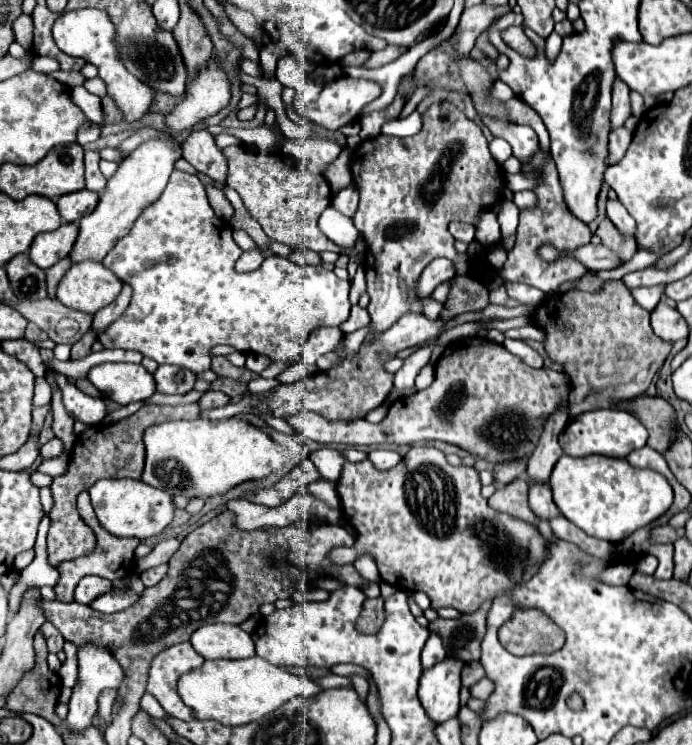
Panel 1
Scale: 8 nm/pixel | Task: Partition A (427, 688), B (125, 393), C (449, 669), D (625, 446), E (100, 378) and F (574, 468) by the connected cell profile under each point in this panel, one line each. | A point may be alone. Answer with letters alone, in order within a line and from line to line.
A C
B E
D
F

